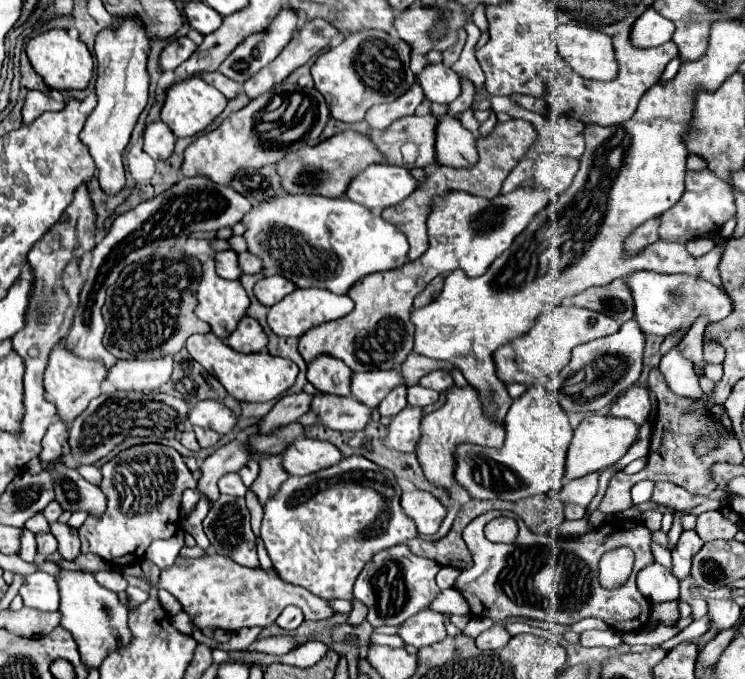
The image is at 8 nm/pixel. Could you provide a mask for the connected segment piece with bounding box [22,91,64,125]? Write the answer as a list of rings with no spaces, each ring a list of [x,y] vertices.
[[[30,91],[26,97],[26,103],[24,103],[24,109],[22,109],[24,125],[30,125],[32,121],[36,121],[46,111],[62,111],[62,109],[64,109],[64,103],[54,101],[52,97],[48,97],[40,91]]]

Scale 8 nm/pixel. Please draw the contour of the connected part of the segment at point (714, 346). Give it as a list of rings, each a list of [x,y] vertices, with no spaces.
[[[704,341],[704,363],[722,363],[724,361],[724,347],[714,341]]]

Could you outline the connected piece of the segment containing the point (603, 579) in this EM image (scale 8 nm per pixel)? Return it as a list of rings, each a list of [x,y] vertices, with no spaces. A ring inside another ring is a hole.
[[[620,547],[616,551],[608,551],[608,555],[602,555],[600,559],[600,583],[602,587],[616,589],[626,583],[630,571],[632,571],[634,555],[628,551],[628,547]]]

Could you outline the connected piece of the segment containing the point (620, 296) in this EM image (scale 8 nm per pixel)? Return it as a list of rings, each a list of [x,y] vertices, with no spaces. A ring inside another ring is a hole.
[[[616,279],[604,287],[592,287],[574,297],[574,305],[604,313],[618,323],[626,323],[634,317],[634,299],[628,283]]]

